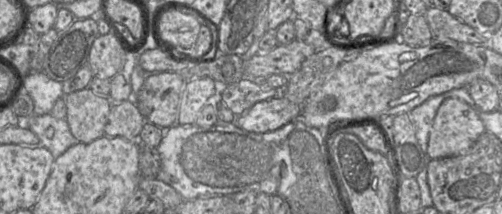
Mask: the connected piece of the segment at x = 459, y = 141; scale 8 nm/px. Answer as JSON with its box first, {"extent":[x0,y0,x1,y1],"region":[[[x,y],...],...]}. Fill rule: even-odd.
{"extent":[428,98,486,159],"region":[[[448,98],[434,118],[428,140],[430,159],[466,154],[486,131],[477,112],[464,101]]]}

